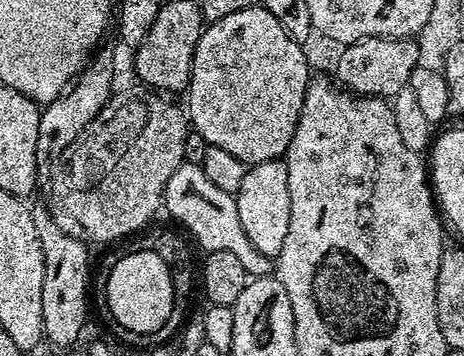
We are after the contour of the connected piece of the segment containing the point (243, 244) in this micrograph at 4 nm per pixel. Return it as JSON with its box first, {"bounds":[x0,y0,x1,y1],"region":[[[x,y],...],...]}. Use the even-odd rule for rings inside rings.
{"bounds":[164,162,271,277],"region":[[[184,162],[176,170],[176,174],[168,178],[164,208],[165,211],[170,211],[172,219],[179,220],[187,228],[185,231],[192,240],[194,235],[193,243],[198,243],[203,253],[228,250],[228,254],[236,254],[236,258],[240,258],[247,277],[271,275],[271,257],[260,254],[260,250],[248,240],[248,234],[244,234],[240,226],[240,210],[236,210],[234,196],[208,182],[208,174],[204,174],[201,166]]]}

